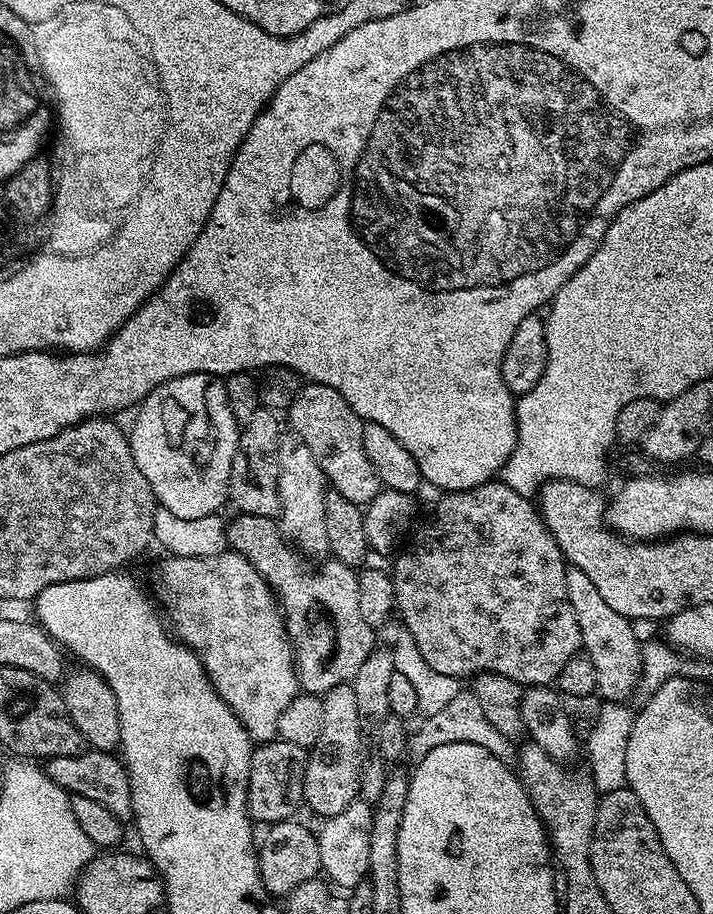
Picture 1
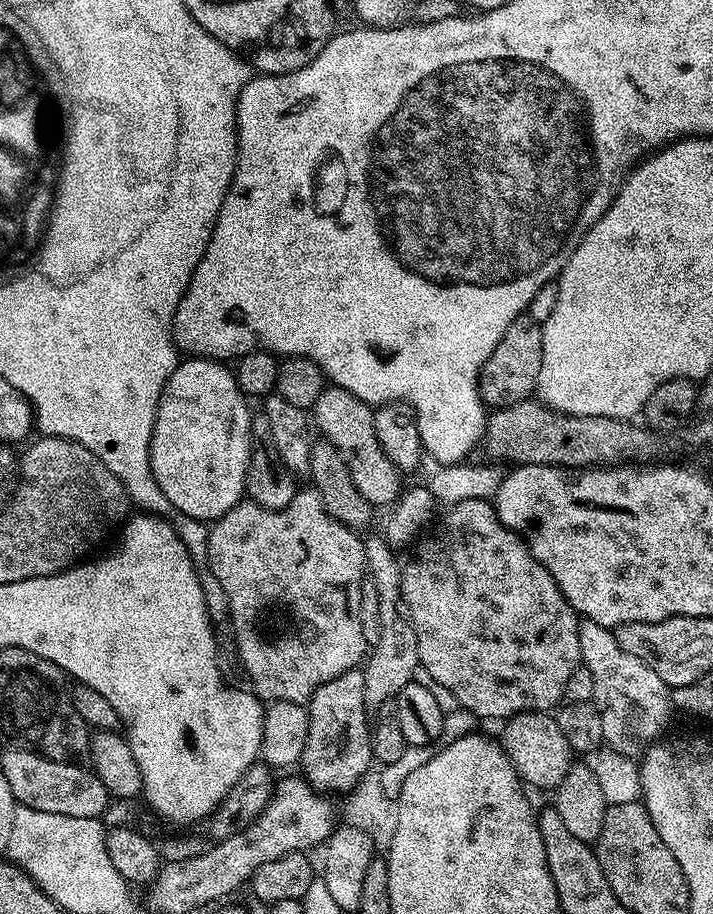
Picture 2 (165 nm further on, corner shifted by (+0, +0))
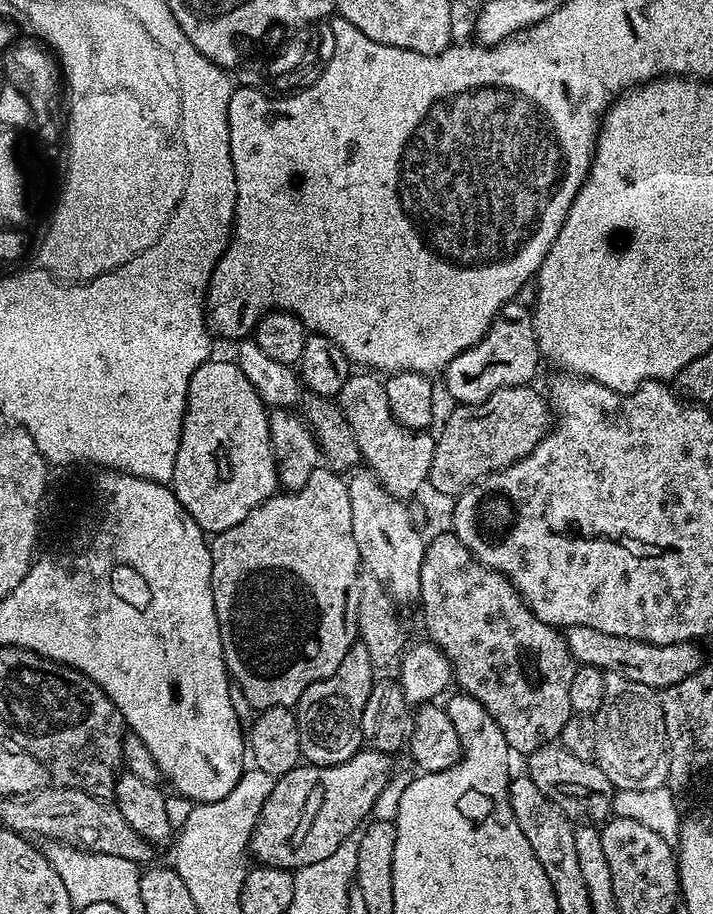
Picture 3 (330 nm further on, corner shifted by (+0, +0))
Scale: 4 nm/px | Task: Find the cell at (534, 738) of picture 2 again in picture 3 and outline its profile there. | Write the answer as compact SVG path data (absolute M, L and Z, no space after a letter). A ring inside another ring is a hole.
M556 742L527 753L526 760L526 775L532 779L534 786L538 786L538 790L542 790L542 794L558 805L569 819L584 818L586 820L583 821L598 824L611 815L616 792L610 778L606 778L606 774L602 774L600 767L593 761L574 758L570 750L561 748Z

